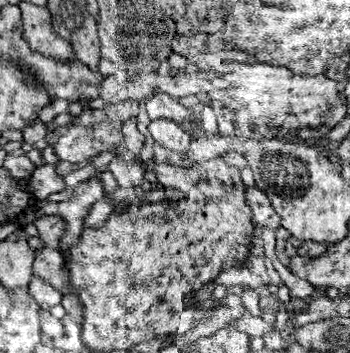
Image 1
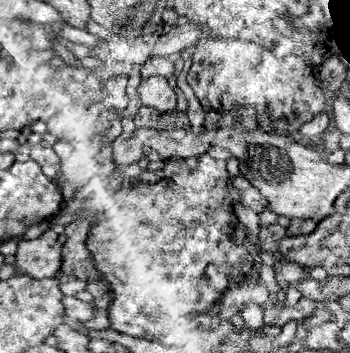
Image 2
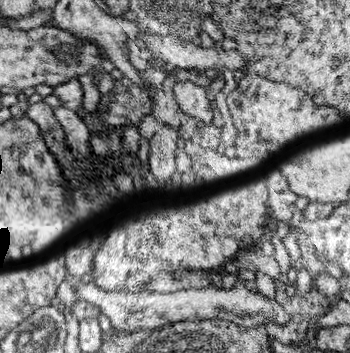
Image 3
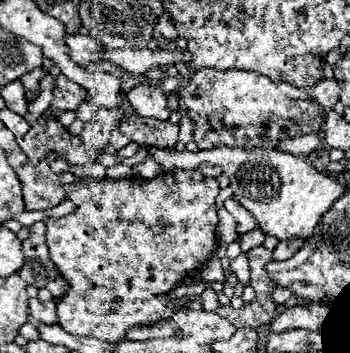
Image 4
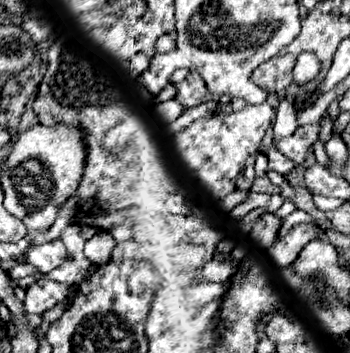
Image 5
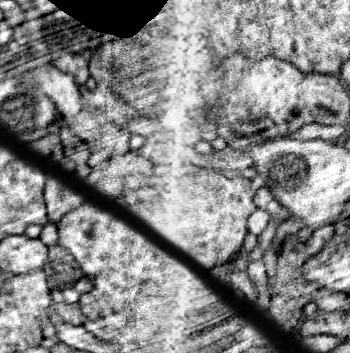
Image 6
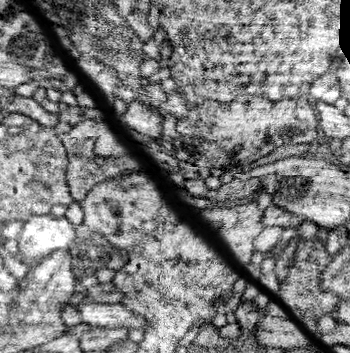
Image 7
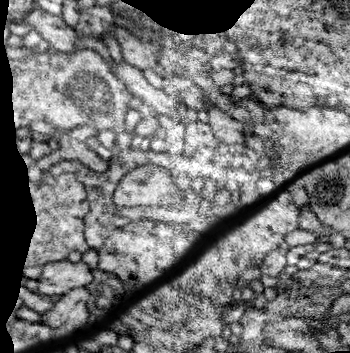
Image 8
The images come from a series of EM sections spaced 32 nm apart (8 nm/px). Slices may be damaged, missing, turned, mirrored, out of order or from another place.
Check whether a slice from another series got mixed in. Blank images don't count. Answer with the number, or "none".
5

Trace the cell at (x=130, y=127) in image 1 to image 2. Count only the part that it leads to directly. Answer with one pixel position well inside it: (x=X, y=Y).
(x=116, y=97)

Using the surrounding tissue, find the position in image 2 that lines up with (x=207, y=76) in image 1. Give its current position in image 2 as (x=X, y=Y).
(x=194, y=27)

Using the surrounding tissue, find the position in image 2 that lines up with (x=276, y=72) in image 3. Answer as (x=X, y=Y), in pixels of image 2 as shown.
(x=220, y=30)

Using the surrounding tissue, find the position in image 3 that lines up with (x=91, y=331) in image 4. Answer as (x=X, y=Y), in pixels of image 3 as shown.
(x=121, y=282)

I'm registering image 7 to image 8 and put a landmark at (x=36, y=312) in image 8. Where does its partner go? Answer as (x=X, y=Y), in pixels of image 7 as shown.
(x=15, y=280)

